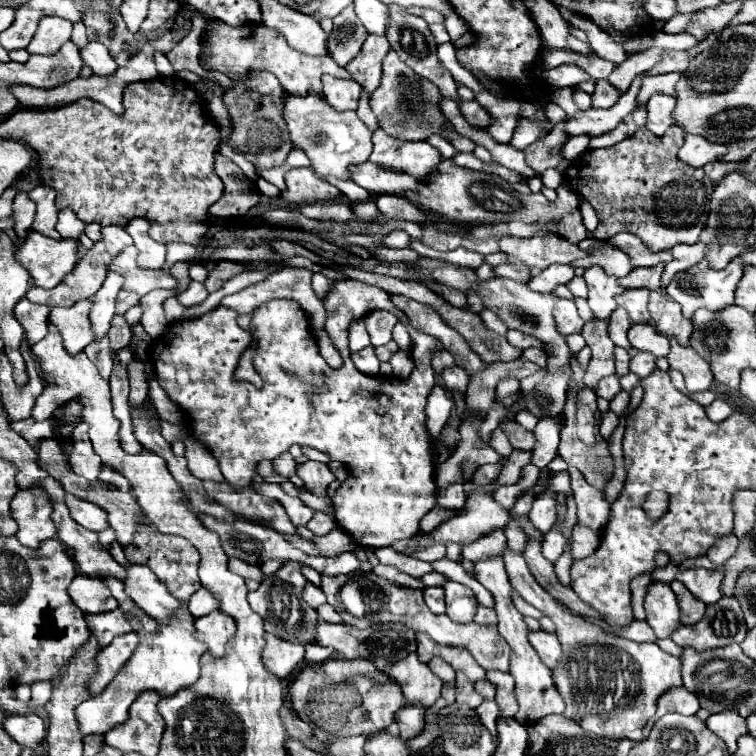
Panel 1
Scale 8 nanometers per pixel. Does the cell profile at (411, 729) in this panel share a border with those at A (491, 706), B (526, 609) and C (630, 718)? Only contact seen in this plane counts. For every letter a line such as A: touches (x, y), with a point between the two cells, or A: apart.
A: apart
B: apart
C: apart

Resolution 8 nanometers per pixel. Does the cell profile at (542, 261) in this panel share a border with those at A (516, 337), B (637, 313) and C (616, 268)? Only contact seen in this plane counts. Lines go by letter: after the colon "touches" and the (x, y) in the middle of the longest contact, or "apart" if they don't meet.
A: apart
B: apart
C: touches (582, 251)

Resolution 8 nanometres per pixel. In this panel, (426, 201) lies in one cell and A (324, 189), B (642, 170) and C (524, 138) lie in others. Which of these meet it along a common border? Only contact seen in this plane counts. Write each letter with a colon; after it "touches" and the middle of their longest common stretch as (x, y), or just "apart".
A: apart
B: touches (569, 187)
C: apart

